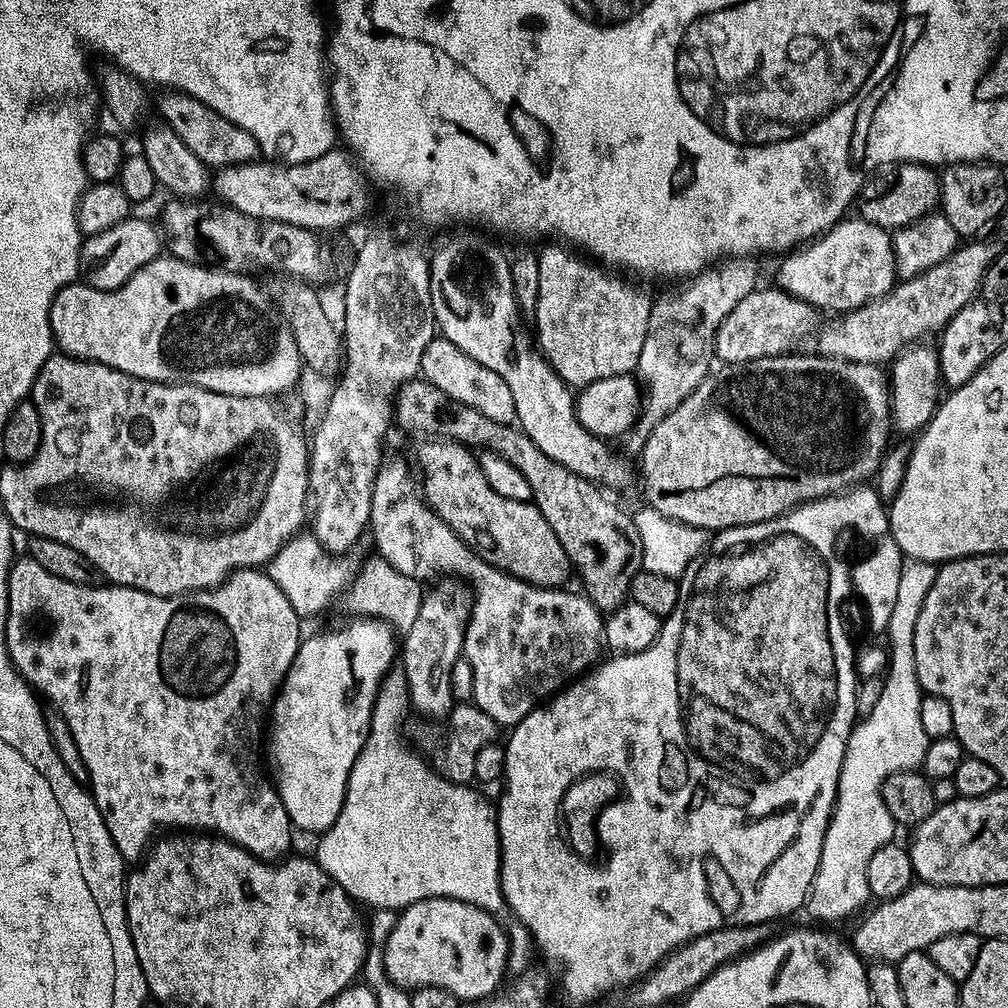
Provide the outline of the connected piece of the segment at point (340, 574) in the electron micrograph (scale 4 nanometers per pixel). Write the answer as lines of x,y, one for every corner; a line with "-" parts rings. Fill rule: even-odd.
297,534
287,540
282,549
284,560
284,580
282,587
290,606
301,618
316,616
332,599
339,597
351,584
354,575
351,555
333,556
327,552
311,534
-
305,535
305,536
304,536

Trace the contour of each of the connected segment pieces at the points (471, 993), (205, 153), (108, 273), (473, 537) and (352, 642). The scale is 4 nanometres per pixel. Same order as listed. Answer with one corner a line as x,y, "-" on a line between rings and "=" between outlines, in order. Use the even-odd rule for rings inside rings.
449,896
419,900
413,904
409,904
407,908
399,913
397,925
394,926
394,930
390,931
389,940
382,944
382,949
384,949
383,971
393,983
401,986
405,990
415,990
425,988
426,986
438,986
442,990
450,990
450,994
454,994
457,1001
460,1002
482,1000
493,995
501,987
500,979
506,976
508,966
508,936
505,934
503,928
501,928
499,922
490,914
486,914
486,910
482,910
478,906
467,904
461,900
452,900
=
164,90
160,96
160,116
159,119
167,124
190,150
209,169
219,170
229,168
235,164
253,163
261,155
260,143
250,134
250,130
242,130
242,126
234,126
230,118
222,118
218,110
210,110
206,102
198,102
198,98
188,96
184,92
175,90
=
133,214
127,220
102,230
102,234
84,236
80,246
79,279
98,290
118,290
142,266
157,259
162,252
162,232
155,223
=
428,438
424,445
416,452
415,467
420,467
419,475
422,477
422,495
429,508
462,538
464,543
478,556
483,556
488,563
493,564
502,572
510,576
517,576
525,580
527,584
533,584
539,588
558,588
565,582
570,569
570,561
562,542
558,542
558,534
550,530
550,522
542,518
539,508
526,500
514,498
502,498
490,482
486,482
486,474
482,470
477,453
473,449
456,443
455,440
443,438
=
352,618
349,619
349,624
345,626
345,628
328,628
325,632
316,632
312,637
301,639
300,641
300,649
298,650
298,654
294,658
294,662
290,666
290,670
284,676
284,682
280,685
280,691
276,694
276,699
272,701
270,705
270,728
272,724
272,733
267,733
266,736
266,756
272,759
272,772
270,768
270,776
274,781
274,787
276,792
280,796
280,801
282,802
282,806
286,806
286,814
292,819
292,827
293,829
299,830
300,828
304,832
316,832
315,834
323,834
328,831
330,826
334,826
334,822
338,818
338,814
342,810
342,806
344,805
344,795
346,794
346,790
348,789
348,779
350,778
350,770
354,766
354,762
358,758
358,754
362,750
362,746
366,742
366,738
368,737
368,731
370,730
370,726
372,725
372,711
374,710
374,702
376,701
376,695
378,694
378,690
380,689
380,683
384,680
384,677
388,675
389,672
393,671
394,661
398,656
398,636
394,631
391,624
385,623
384,620
377,620
375,618

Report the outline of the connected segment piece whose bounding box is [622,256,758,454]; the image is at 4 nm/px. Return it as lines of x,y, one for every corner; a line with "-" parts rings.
746,256
725,259
719,266
709,266
697,272
691,277
689,284
692,285
689,288
672,292
653,303
646,342
642,342
642,354
635,370
639,383
643,385
642,407
636,423
623,437
625,453
639,454
654,426
658,426
670,410
681,404
708,377
714,364
718,326
726,314
730,314
730,310
746,298
746,294
756,291
758,287
756,263
755,259

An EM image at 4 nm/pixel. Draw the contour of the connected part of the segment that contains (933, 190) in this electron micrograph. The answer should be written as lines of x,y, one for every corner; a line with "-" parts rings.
897,164
869,175
860,187
859,219
889,230
906,227
928,213
935,213
940,202
940,177
935,167
926,164

